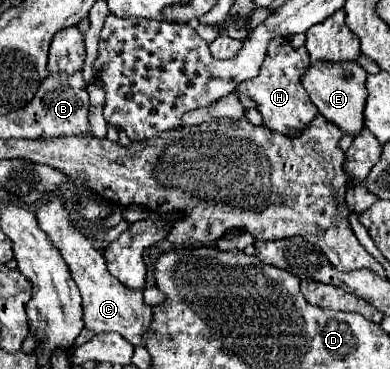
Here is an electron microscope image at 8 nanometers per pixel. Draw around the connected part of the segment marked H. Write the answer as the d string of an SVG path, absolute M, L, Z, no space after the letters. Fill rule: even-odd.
M274 38L274 42L270 42L268 46L268 56L262 64L260 74L254 80L242 82L242 86L238 86L238 92L246 94L258 104L258 112L264 116L264 126L268 126L274 132L296 138L318 116L316 106L310 102L310 96L306 94L300 82L308 66L310 66L310 58L304 46L296 50L288 46L286 38Z

